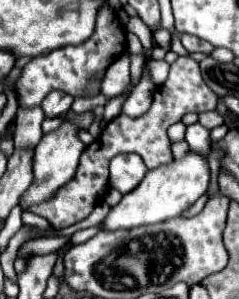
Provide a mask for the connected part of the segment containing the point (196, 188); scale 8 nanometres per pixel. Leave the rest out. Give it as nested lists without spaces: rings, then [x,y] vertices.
[[[189,150],[183,158],[171,160],[169,164],[161,164],[155,170],[149,170],[143,182],[129,194],[121,198],[117,206],[111,208],[109,216],[103,220],[105,230],[119,230],[119,228],[137,228],[145,224],[157,224],[175,216],[181,216],[197,198],[201,198],[211,180],[209,162],[205,156]]]

